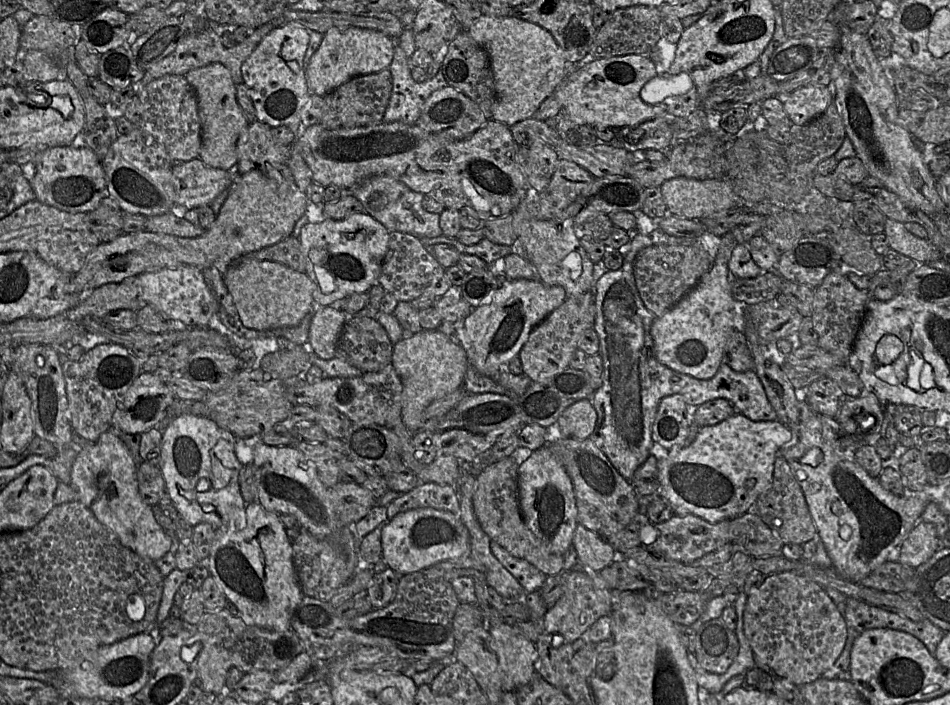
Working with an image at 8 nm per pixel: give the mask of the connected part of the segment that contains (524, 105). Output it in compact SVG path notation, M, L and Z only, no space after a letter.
M479 16L467 29L468 34L488 53L494 75L496 100L492 106L491 118L509 127L533 118L541 103L553 95L556 88L568 75L570 62L566 61L562 49L552 34L541 26L513 16Z

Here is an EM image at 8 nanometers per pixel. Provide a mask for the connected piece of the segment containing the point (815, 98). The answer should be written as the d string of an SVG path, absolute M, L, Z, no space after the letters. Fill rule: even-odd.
M806 85L796 89L795 91L791 92L786 96L778 97L783 98L784 109L787 115L789 116L791 122L794 125L803 125L815 119L816 117L819 117L826 111L832 99L832 89L829 86Z

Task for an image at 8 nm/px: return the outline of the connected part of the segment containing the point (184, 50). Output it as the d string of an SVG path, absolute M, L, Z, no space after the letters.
M206 23L206 26L199 33L189 33L177 45L175 50L164 59L153 65L145 71L142 84L148 84L150 81L163 77L165 75L183 75L185 76L190 70L203 67L208 64L219 62L223 64L231 73L235 85L244 83L241 67L243 62L251 55L254 49L274 28L274 23L266 23L254 30L254 32L235 46L227 48L223 45L221 37L222 31L227 31L234 26L222 26L217 23Z

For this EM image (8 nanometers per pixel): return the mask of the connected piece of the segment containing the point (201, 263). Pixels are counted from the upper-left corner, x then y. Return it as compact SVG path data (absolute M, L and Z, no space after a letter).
M271 163L266 173L251 170L237 175L233 172L233 182L228 189L228 197L224 201L213 224L198 237L178 237L169 234L138 231L122 233L110 242L101 242L88 256L80 271L72 276L74 292L86 292L107 283L119 283L129 277L137 277L146 272L166 267L191 265L206 269L217 261L236 261L243 255L274 245L292 235L296 222L304 215L308 196L295 183L287 164Z

